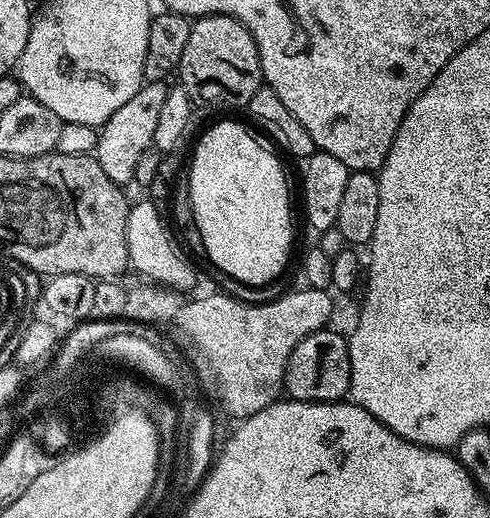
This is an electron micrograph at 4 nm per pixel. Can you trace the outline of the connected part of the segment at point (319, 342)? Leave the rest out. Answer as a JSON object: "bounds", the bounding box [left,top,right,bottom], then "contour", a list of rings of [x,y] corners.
{"bounds":[282,327,350,404],"contour":[[[329,327],[313,332],[292,350],[282,383],[285,395],[291,400],[316,401],[333,404],[341,401],[350,391],[350,342],[345,335],[330,332]]]}

